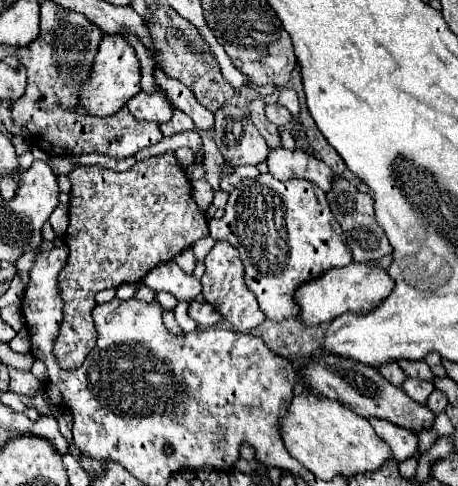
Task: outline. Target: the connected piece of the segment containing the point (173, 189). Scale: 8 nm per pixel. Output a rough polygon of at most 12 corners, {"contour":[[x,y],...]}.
{"contour":[[172,151],[78,167],[52,353],[96,345],[94,295],[140,283],[208,223]]}

